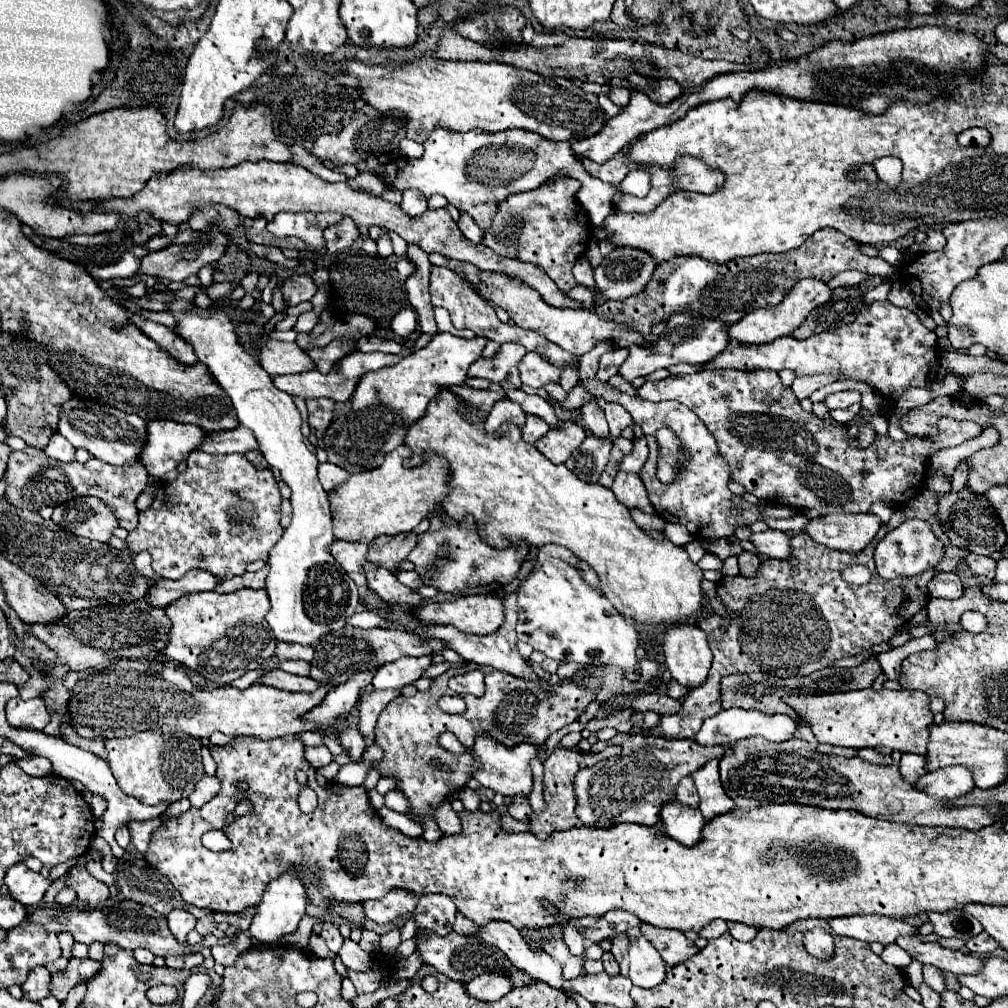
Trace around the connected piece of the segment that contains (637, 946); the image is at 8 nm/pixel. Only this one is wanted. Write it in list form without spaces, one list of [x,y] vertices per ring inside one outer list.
[[[644,936],[630,940],[630,980],[638,988],[654,988],[666,980],[666,964]]]

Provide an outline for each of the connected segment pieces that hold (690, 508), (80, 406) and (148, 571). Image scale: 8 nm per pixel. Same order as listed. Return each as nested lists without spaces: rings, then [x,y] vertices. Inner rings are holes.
[[[592,378],[588,382],[578,382],[582,384],[586,390],[590,390],[596,398],[604,398],[606,402],[616,402],[620,406],[624,406],[634,424],[638,424],[644,430],[644,438],[650,446],[650,456],[644,464],[644,468],[640,470],[640,478],[646,486],[648,498],[652,502],[652,506],[656,508],[656,512],[668,520],[668,522],[678,522],[684,524],[690,534],[694,534],[696,538],[702,540],[718,540],[718,538],[726,538],[732,536],[738,528],[742,526],[750,526],[756,520],[764,520],[764,518],[790,518],[794,516],[794,510],[788,506],[776,506],[776,508],[764,508],[760,510],[756,504],[746,502],[742,496],[736,496],[730,492],[728,484],[732,482],[732,474],[730,474],[730,466],[724,460],[724,456],[718,450],[718,442],[716,438],[710,434],[708,428],[704,428],[704,422],[700,422],[700,418],[696,418],[696,414],[688,408],[684,408],[680,402],[648,402],[642,400],[640,396],[630,396],[626,392],[620,392],[616,388],[612,388],[610,384],[602,384],[598,378]],[[660,426],[670,428],[682,442],[682,450],[686,454],[686,460],[682,462],[680,470],[678,470],[678,478],[670,484],[664,484],[656,478],[656,468],[658,468],[658,458],[660,458],[660,446],[656,440],[656,432],[660,430]],[[732,506],[740,506],[746,514],[740,518],[732,518],[730,516],[730,508]]]
[[[72,398],[62,406],[58,432],[74,448],[84,448],[98,460],[104,460],[114,466],[142,464],[140,454],[142,454],[142,448],[146,446],[146,438],[148,438],[146,422],[140,416],[124,414],[112,406],[104,406],[98,402],[84,402],[78,398]]]
[[[140,552],[140,554],[136,554],[134,564],[136,564],[136,568],[138,568],[146,578],[156,580],[156,574],[154,574],[152,568],[150,568],[150,556],[148,556],[148,552]]]

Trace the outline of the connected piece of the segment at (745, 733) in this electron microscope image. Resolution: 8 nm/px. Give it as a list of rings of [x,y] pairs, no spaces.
[[[728,708],[728,710],[722,710],[720,714],[704,720],[700,732],[696,734],[696,742],[700,746],[716,746],[716,744],[728,744],[730,746],[730,744],[734,744],[738,740],[744,740],[744,738],[750,738],[750,736],[762,736],[770,742],[784,742],[784,740],[792,738],[794,730],[796,730],[796,722],[790,716],[784,716],[784,714],[766,716],[758,710]]]

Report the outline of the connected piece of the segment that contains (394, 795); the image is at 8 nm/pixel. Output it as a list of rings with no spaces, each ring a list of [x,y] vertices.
[[[398,790],[396,792],[388,792],[386,794],[386,808],[394,810],[394,812],[406,812],[408,810],[408,802],[406,802],[404,794],[398,794]]]

